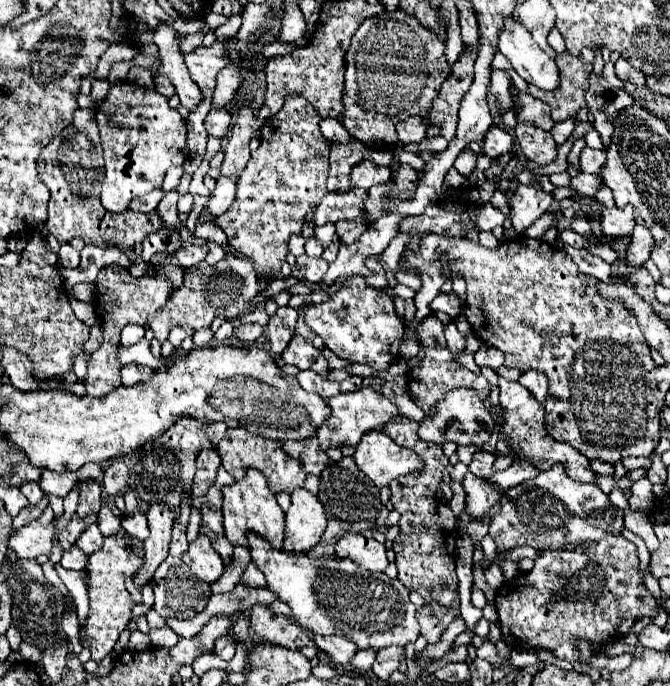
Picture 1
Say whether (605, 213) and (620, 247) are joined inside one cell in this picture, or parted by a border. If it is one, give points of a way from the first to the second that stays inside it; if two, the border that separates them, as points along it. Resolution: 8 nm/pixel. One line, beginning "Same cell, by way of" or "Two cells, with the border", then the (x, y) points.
Two cells, with the border (602, 235), (613, 237), (623, 236), (626, 234), (632, 235)

